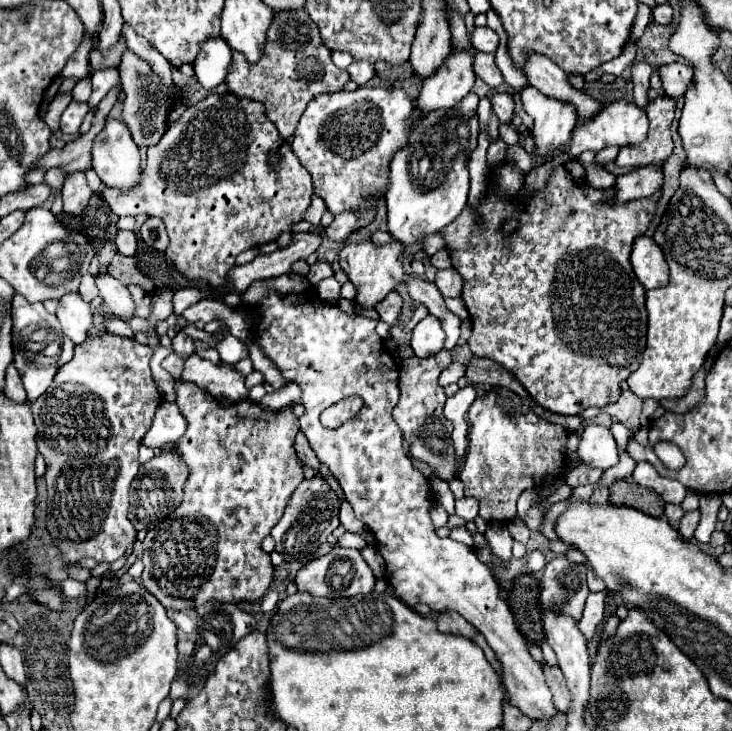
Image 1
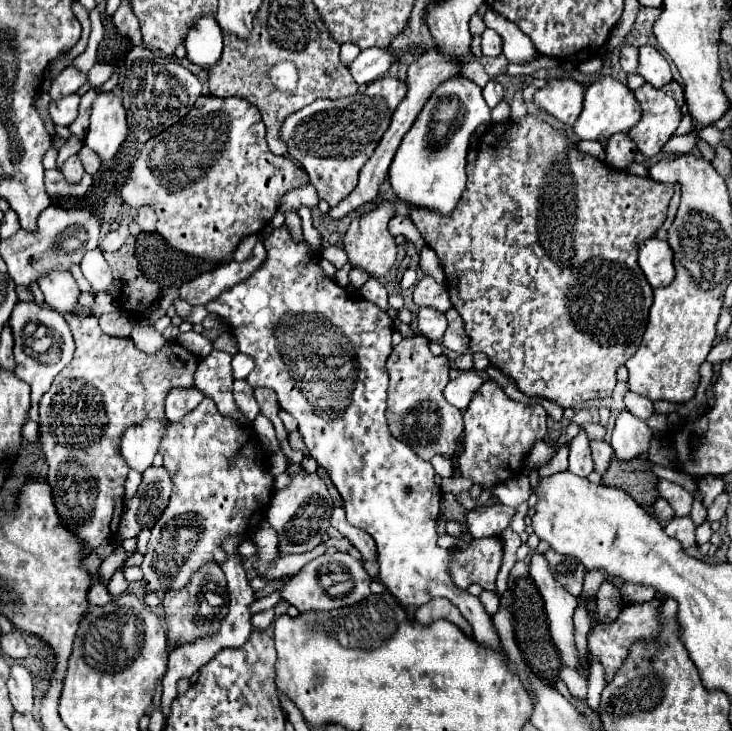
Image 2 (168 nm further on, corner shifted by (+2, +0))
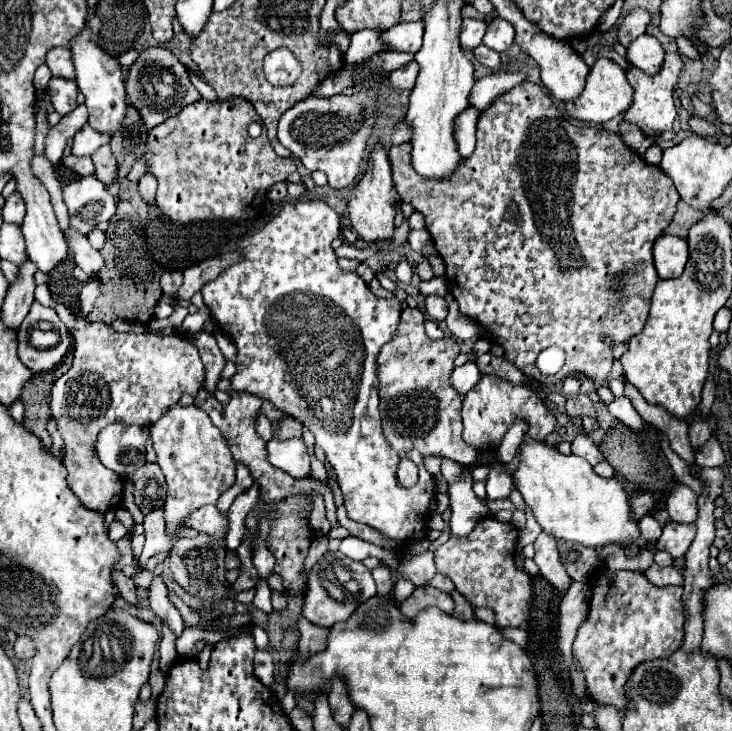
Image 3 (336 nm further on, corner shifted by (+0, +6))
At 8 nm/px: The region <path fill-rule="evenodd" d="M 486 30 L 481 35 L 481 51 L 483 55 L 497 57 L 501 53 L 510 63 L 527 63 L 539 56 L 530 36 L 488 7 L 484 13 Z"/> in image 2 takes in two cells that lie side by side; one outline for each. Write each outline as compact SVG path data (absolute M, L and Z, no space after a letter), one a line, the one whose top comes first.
M488 7L484 13L485 26L496 31L503 41L503 55L507 57L510 63L527 63L539 56L530 36L525 35L522 30L496 13L493 8Z
M487 28L481 35L481 51L489 57L499 56L503 53L502 37L496 31Z

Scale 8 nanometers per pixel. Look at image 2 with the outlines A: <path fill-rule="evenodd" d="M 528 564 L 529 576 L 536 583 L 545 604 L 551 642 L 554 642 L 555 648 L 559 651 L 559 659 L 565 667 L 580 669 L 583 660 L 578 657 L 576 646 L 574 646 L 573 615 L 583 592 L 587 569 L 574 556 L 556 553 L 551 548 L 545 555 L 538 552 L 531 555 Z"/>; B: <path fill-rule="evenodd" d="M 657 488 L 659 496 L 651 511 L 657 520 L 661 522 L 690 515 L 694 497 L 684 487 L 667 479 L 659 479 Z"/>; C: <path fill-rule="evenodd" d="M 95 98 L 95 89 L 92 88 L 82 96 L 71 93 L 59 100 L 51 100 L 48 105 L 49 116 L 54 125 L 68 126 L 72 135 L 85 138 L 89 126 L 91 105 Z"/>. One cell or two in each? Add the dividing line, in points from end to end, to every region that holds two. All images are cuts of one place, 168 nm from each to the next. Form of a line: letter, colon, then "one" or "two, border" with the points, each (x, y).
A: two, border (545, 555), (551, 574), (569, 592), (580, 597)
B: two, border (658, 496), (661, 496), (669, 504), (674, 516)
C: two, border (81, 96), (77, 114), (67, 125)

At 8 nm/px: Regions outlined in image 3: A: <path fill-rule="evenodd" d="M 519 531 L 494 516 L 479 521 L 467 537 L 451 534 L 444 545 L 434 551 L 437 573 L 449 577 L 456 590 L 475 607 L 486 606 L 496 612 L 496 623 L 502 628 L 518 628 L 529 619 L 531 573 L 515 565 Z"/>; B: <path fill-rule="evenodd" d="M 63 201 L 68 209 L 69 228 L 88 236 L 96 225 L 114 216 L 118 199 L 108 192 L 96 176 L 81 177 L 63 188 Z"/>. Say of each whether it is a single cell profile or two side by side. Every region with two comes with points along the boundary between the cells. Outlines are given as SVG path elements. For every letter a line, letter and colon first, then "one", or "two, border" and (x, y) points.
A: one
B: one

